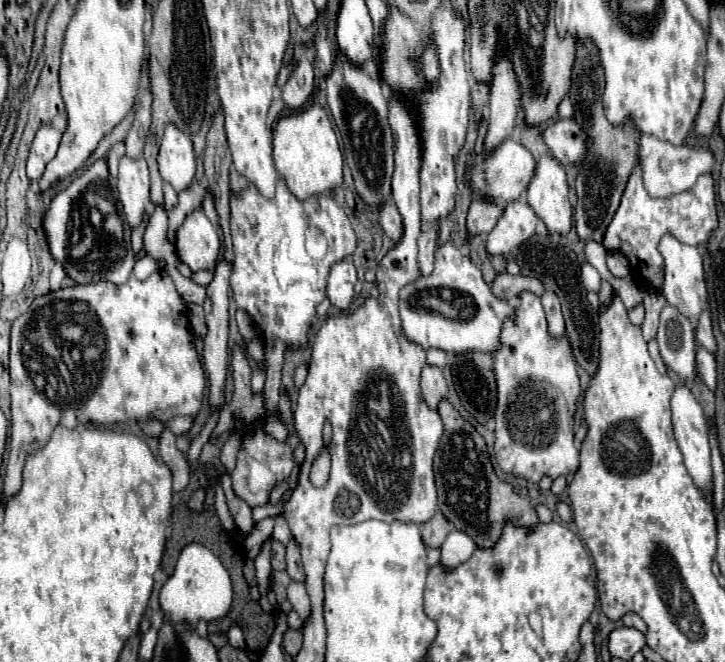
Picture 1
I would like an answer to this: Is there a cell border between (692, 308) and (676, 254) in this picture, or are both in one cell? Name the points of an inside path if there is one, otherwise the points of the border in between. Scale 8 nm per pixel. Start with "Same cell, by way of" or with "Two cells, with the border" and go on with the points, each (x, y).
Same cell, by way of (687, 293)

